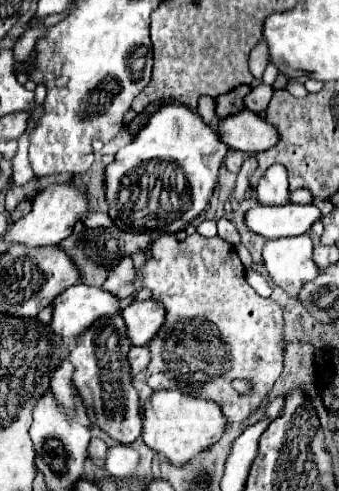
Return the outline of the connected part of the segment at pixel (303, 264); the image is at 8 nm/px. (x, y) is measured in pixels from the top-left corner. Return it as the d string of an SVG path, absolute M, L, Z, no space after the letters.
M307 234L267 240L263 246L263 264L271 280L289 292L291 298L297 298L303 282L319 274L319 268L311 260L311 252L313 242Z

